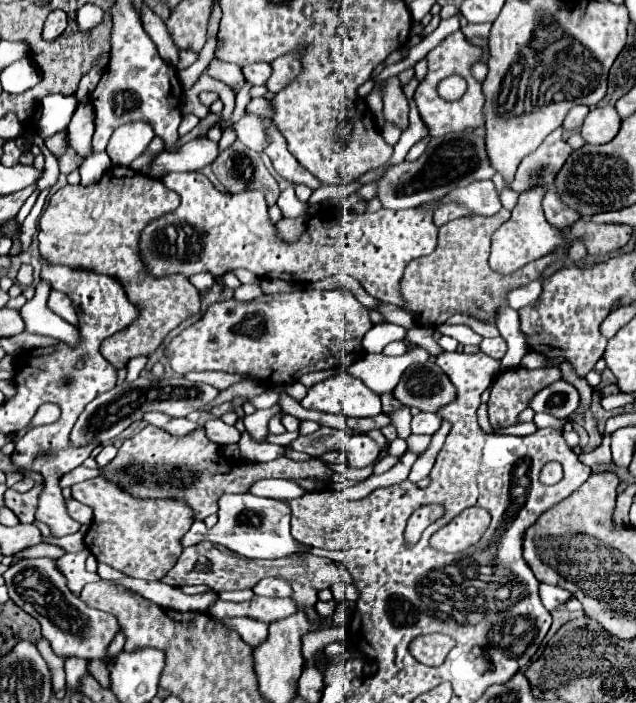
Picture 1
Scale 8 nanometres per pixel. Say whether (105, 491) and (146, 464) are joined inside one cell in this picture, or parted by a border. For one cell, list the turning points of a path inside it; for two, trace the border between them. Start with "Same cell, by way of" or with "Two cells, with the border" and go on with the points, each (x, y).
Two cells, with the border (100, 476), (115, 483), (120, 489), (126, 491), (129, 496), (139, 500), (183, 501), (193, 512), (195, 520)

